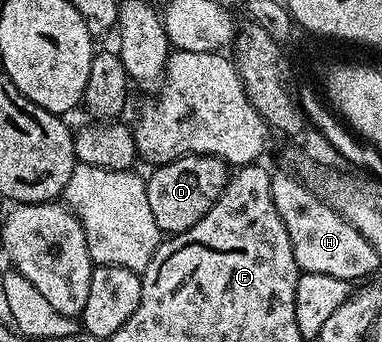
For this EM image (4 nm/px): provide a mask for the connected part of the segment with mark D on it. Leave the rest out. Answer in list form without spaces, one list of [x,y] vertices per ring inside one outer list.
[[[183,155],[181,159],[159,164],[153,171],[156,172],[152,176],[149,174],[146,179],[146,197],[150,201],[150,213],[154,213],[154,221],[158,221],[158,229],[169,236],[181,235],[183,231],[202,221],[202,217],[218,201],[230,178],[229,164],[212,155]]]

